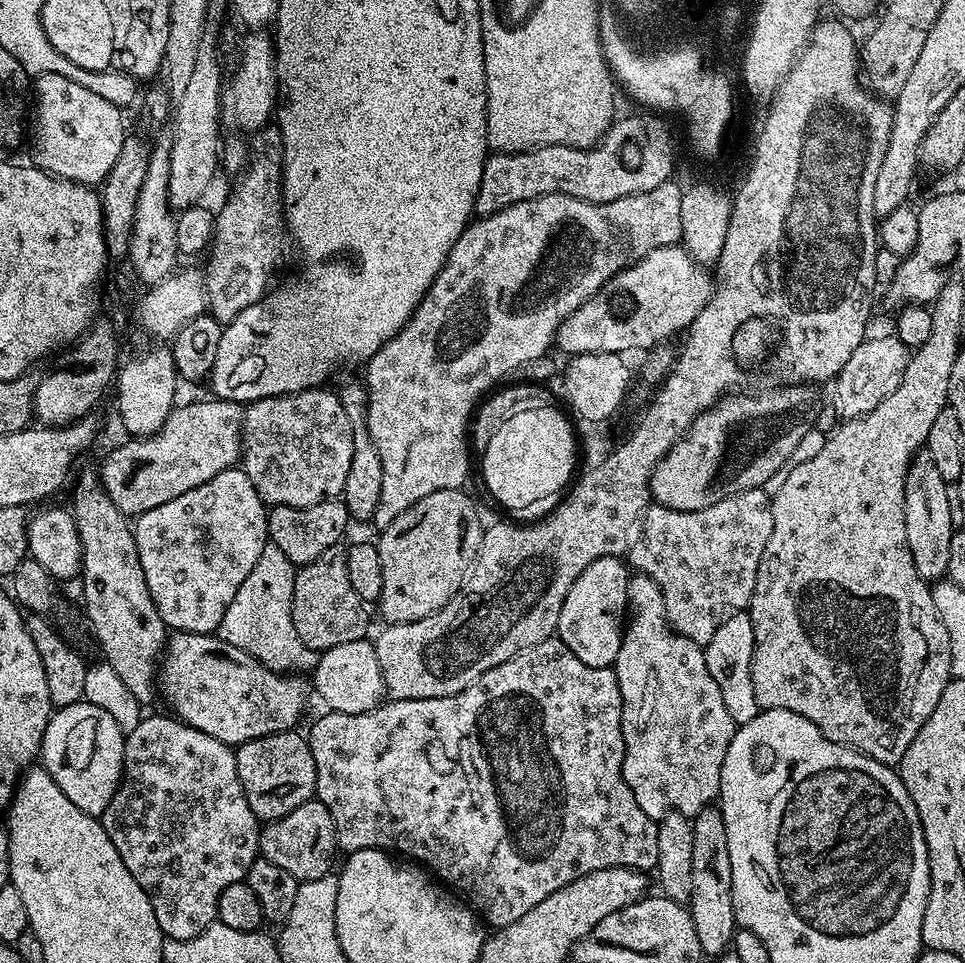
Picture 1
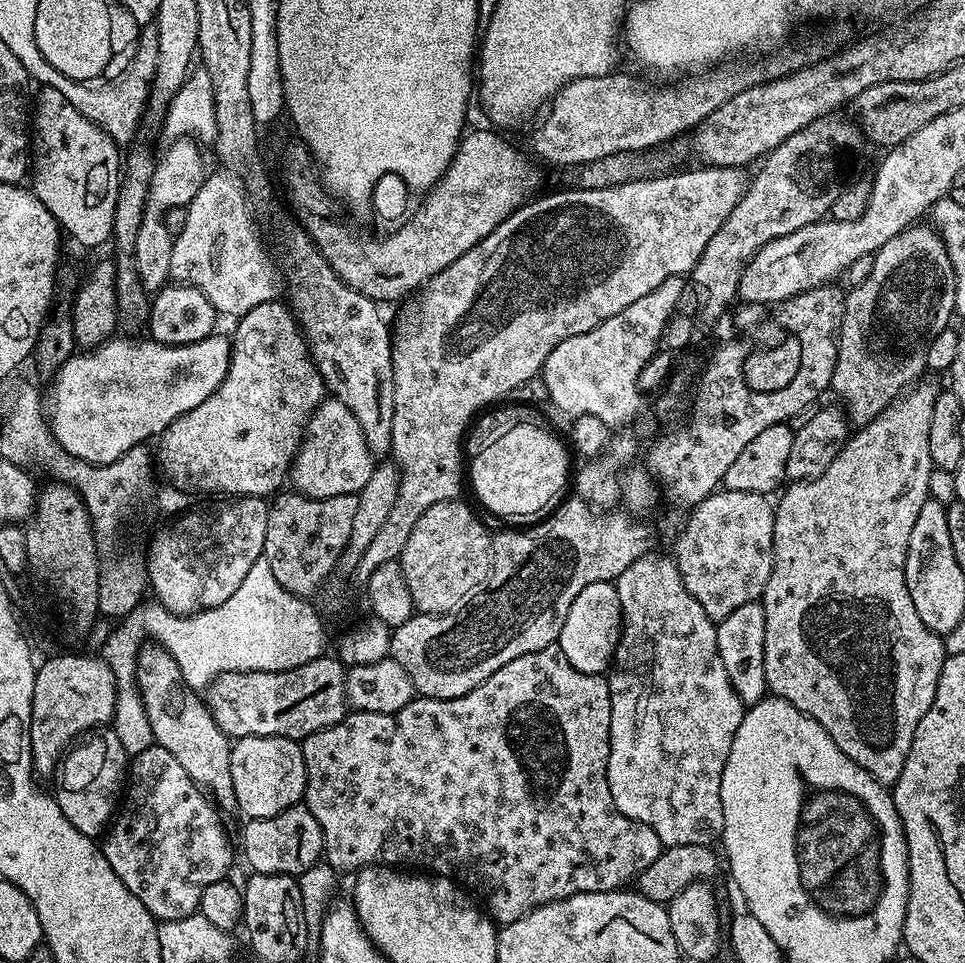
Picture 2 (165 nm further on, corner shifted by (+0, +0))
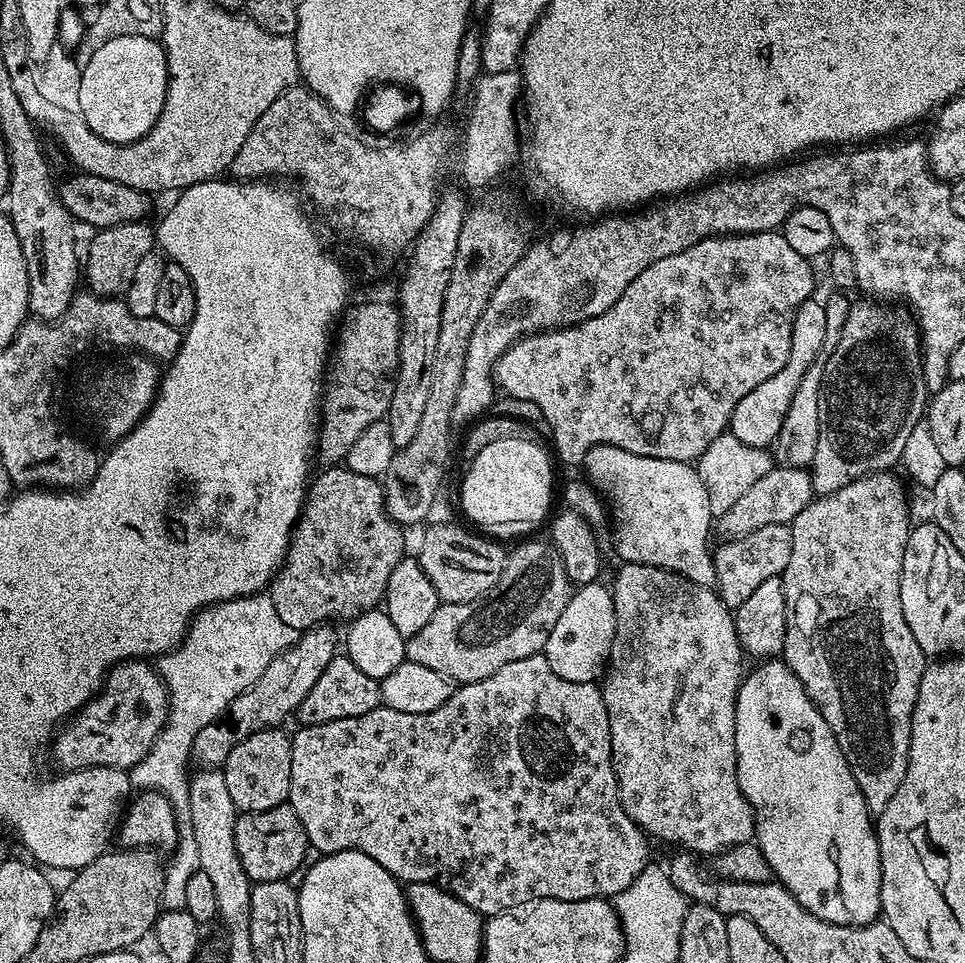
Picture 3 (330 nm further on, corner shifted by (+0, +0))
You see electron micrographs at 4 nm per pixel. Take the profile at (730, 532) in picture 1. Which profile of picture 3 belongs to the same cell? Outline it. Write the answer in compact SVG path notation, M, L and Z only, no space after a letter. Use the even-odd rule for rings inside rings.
M787 524L762 526L762 530L754 530L745 536L728 538L720 549L712 552L714 570L717 574L715 591L720 601L728 609L734 610L750 598L750 593L766 578L783 577L786 562L790 562L792 549L792 530Z

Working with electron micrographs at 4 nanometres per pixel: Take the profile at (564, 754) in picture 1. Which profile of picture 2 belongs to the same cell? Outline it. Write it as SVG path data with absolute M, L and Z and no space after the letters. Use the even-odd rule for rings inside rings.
M559 646L534 650L530 654L522 654L522 658L514 658L514 662L506 662L506 666L494 670L494 674L490 674L490 678L486 678L481 684L474 686L474 690L470 690L458 698L450 698L449 700L413 698L406 706L402 706L402 710L391 712L390 714L349 711L344 719L338 721L334 726L323 728L306 737L302 741L302 747L304 750L304 761L306 762L306 790L304 791L303 803L310 810L310 814L314 814L314 818L318 818L318 826L322 830L322 838L324 839L322 856L336 873L344 874L344 872L349 872L349 874L355 874L361 868L370 864L383 864L385 866L412 866L408 864L421 864L424 867L421 869L427 870L429 873L438 876L447 876L455 880L457 884L463 886L469 893L475 894L478 900L478 895L480 895L481 901L479 900L479 903L486 909L487 915L491 916L493 921L500 926L522 918L527 912L534 911L539 904L549 904L555 900L570 898L574 894L582 894L583 892L614 892L623 889L625 886L631 885L628 884L631 880L633 883L633 881L639 878L642 870L646 870L646 866L650 866L650 862L654 862L654 858L658 858L658 854L662 851L658 834L654 834L654 830L650 830L650 826L646 826L634 818L626 818L626 814L622 814L622 810L618 810L618 806L614 806L614 798L610 794L610 786L608 785L610 690L608 689L607 679L603 675L595 676L594 674L586 674L582 670L574 670L574 666L570 666L570 662L566 662L566 654L562 654Z

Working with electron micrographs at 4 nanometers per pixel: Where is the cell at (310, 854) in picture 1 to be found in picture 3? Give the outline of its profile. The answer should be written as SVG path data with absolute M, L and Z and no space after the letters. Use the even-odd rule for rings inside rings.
M287 802L270 810L240 812L234 826L234 840L238 846L238 856L242 858L242 870L246 870L249 880L258 884L288 880L291 872L299 873L310 846L306 830L302 830L302 822L298 822L298 814L294 814L291 804Z

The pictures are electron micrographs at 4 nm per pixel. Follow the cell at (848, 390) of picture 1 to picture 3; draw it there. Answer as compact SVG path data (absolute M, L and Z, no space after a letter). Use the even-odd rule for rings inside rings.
M774 466L766 474L762 474L762 478L758 478L758 482L754 482L754 486L750 486L750 490L746 490L746 494L742 494L742 498L738 498L738 502L734 502L734 506L730 506L730 510L726 510L726 514L719 516L718 528L720 524L721 537L745 536L754 530L762 530L762 526L791 525L792 519L806 505L811 504L813 499L812 473L807 467Z

